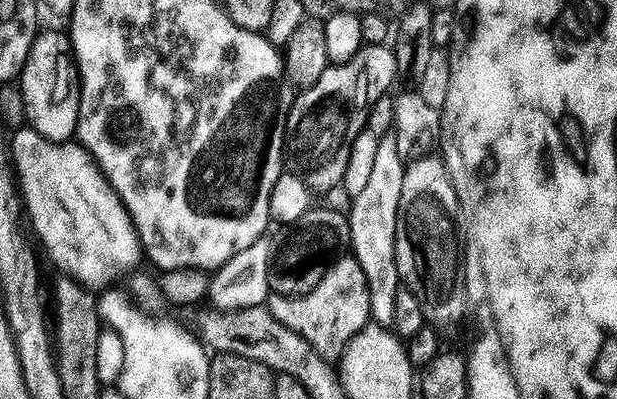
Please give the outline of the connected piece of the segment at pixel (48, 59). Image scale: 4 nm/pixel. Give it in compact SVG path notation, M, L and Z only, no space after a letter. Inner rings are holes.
M44 31L35 36L20 74L21 83L29 124L54 143L71 142L78 131L82 93L72 38L67 32Z

